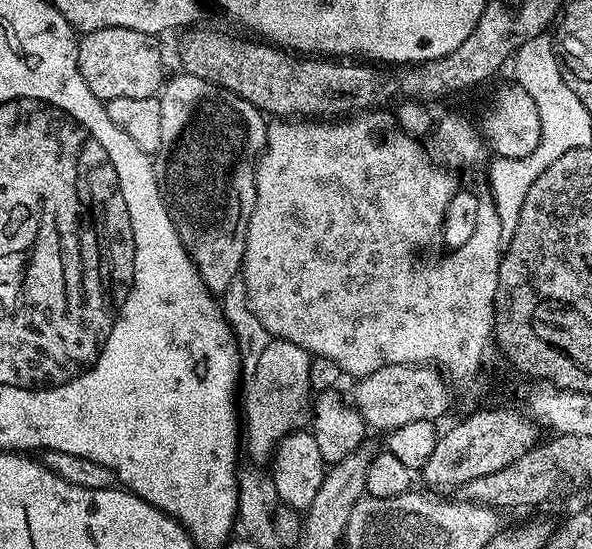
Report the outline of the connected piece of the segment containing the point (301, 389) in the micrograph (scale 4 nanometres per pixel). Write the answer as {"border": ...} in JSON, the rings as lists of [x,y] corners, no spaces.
{"border":[[[276,338],[270,339],[269,345],[263,354],[259,357],[259,362],[255,363],[255,368],[253,372],[248,373],[247,381],[243,384],[243,390],[245,386],[245,408],[243,404],[243,448],[249,451],[248,459],[252,463],[260,466],[265,466],[272,461],[273,453],[277,451],[278,444],[281,443],[281,439],[284,436],[289,436],[292,432],[300,432],[302,430],[308,429],[311,424],[311,389],[309,387],[309,361],[311,359],[310,353],[306,352],[304,348],[295,346],[291,342],[286,340],[278,340]]]}

